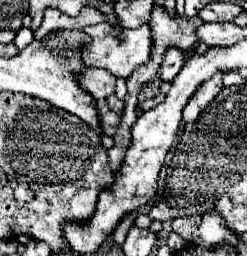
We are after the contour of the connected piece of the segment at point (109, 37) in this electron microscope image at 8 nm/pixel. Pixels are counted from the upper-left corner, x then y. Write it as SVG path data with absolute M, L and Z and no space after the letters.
M98 23L92 27L84 27L82 31L86 31L92 37L90 49L84 49L84 63L90 67L108 69L116 77L124 77L124 79L130 77L136 67L148 63L152 57L154 41L152 41L152 31L148 25L140 25L136 29L122 29L122 39L118 39L118 31L114 31L110 23Z

